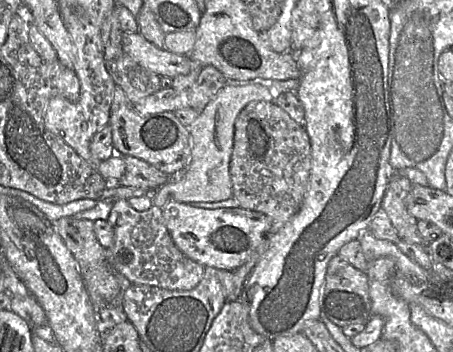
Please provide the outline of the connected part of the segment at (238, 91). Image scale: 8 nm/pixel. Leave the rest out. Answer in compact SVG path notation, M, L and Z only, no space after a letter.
M243 82L226 83L215 96L199 111L198 117L189 127L191 155L189 162L178 180L170 180L156 189L151 196L154 206L171 202L219 202L232 197L230 160L234 143L235 121L241 110L252 101L274 102L277 95L263 84Z

